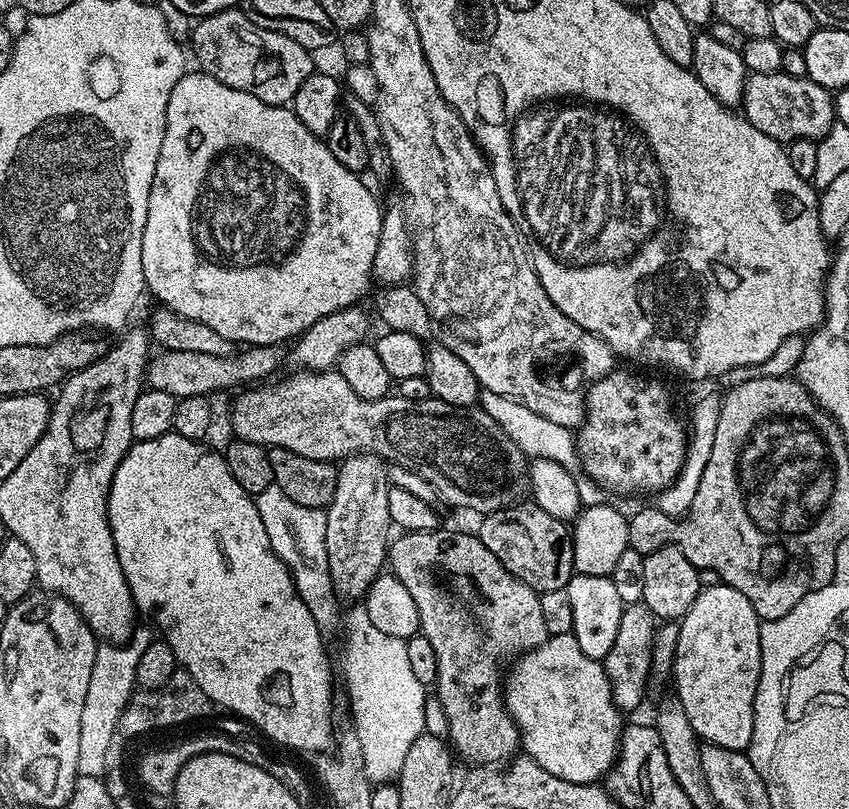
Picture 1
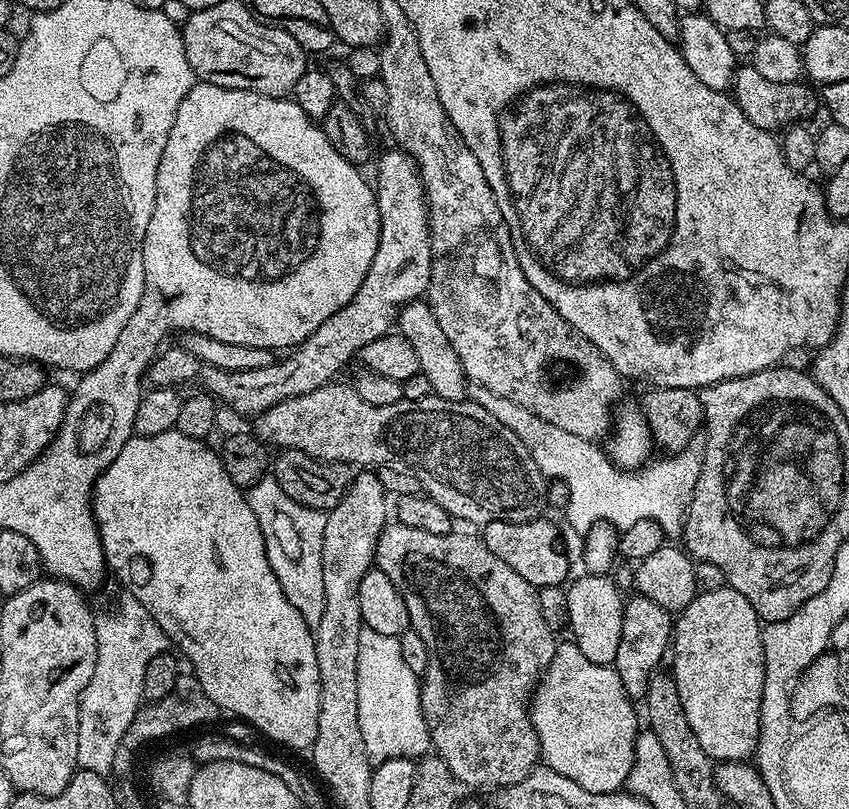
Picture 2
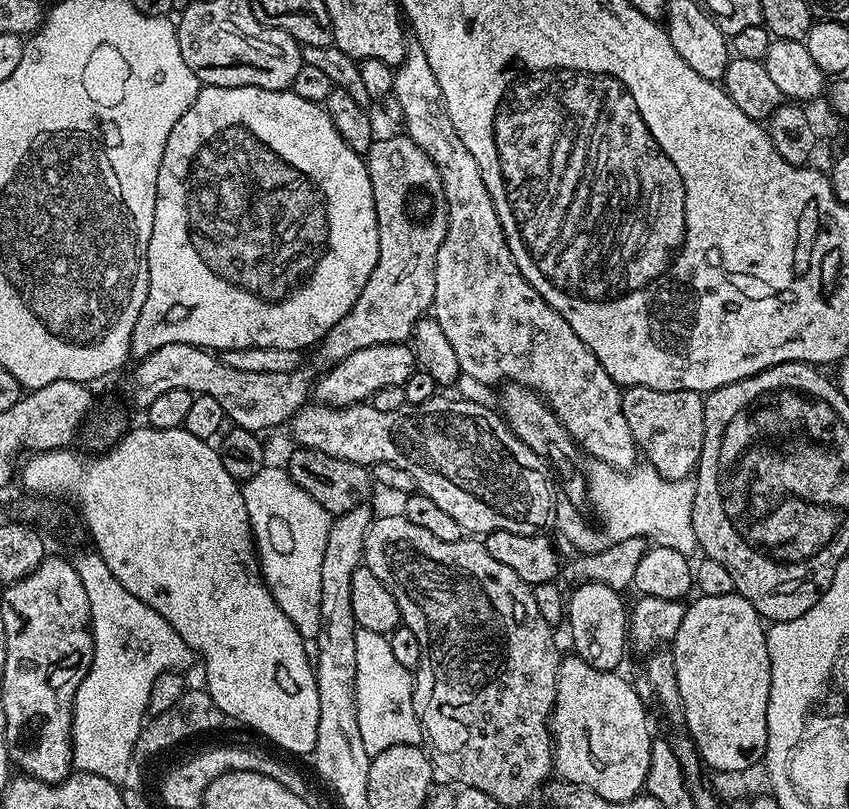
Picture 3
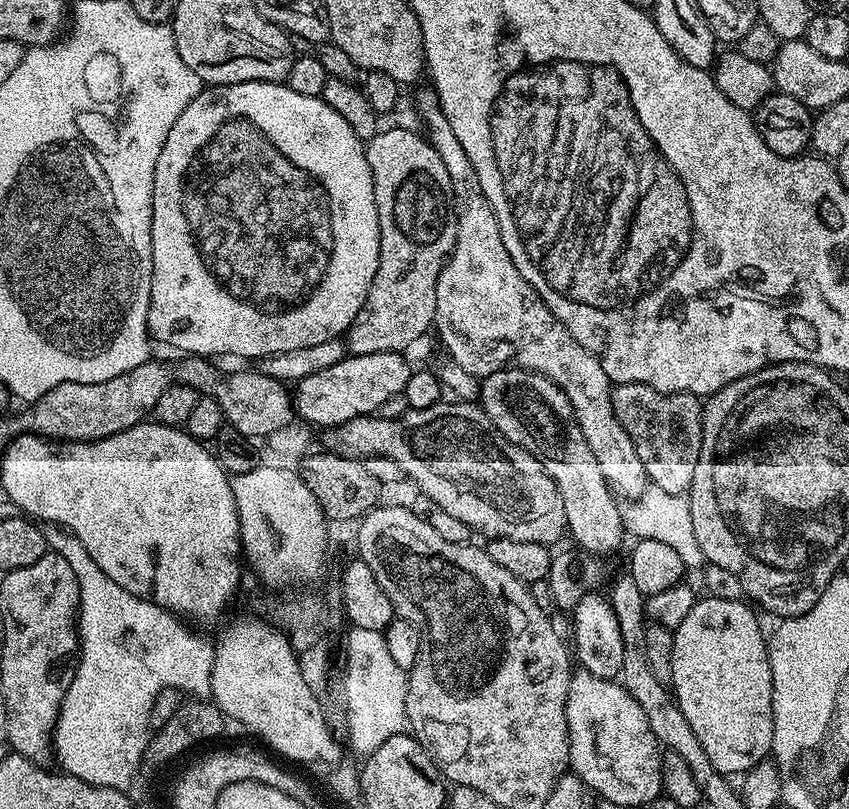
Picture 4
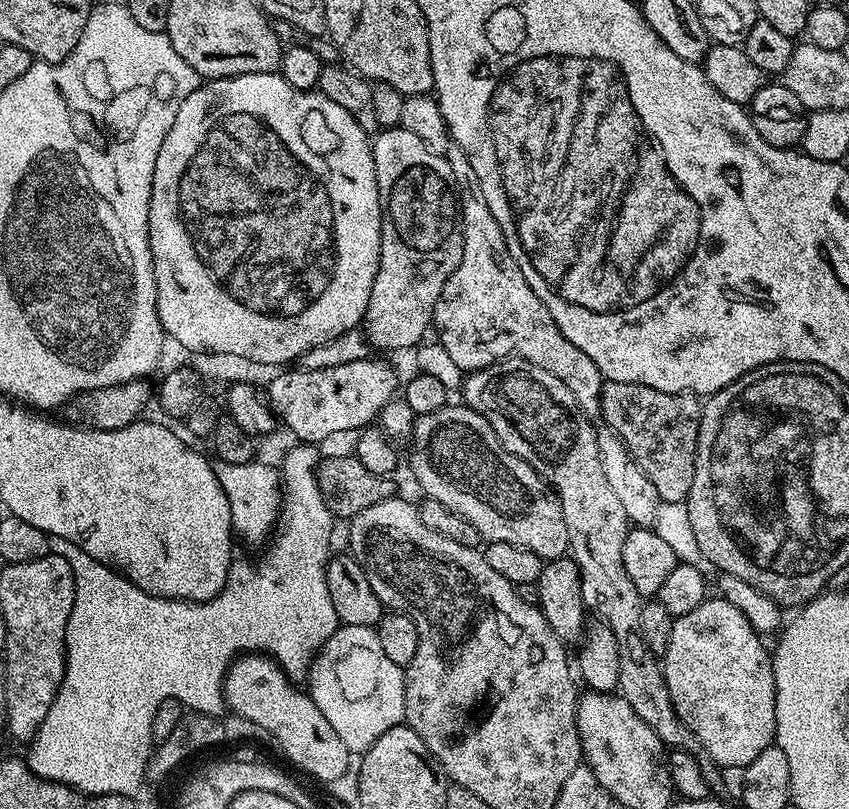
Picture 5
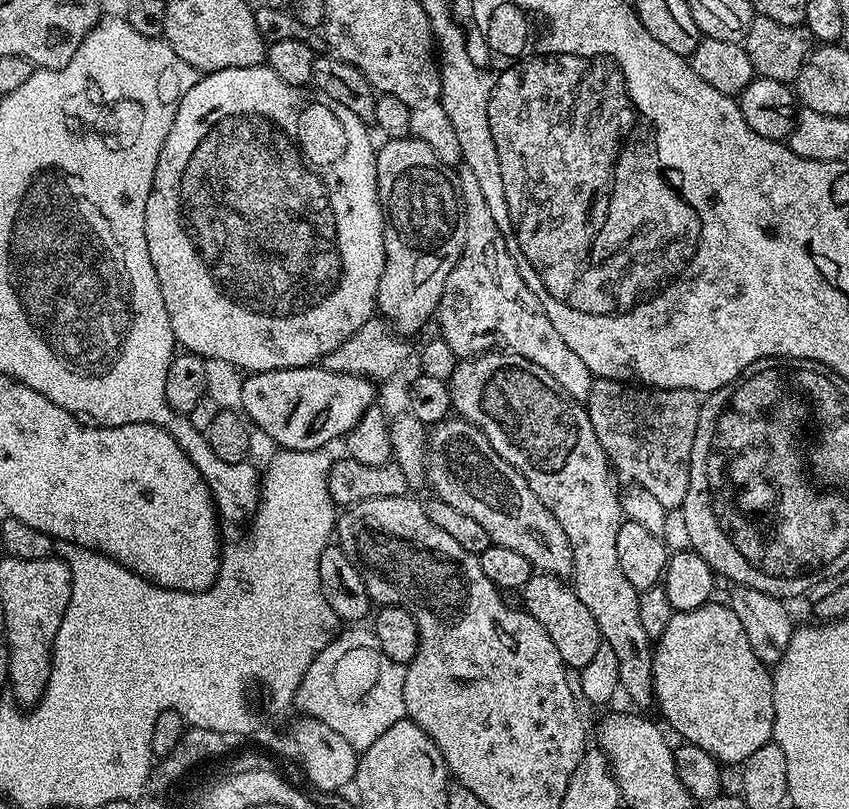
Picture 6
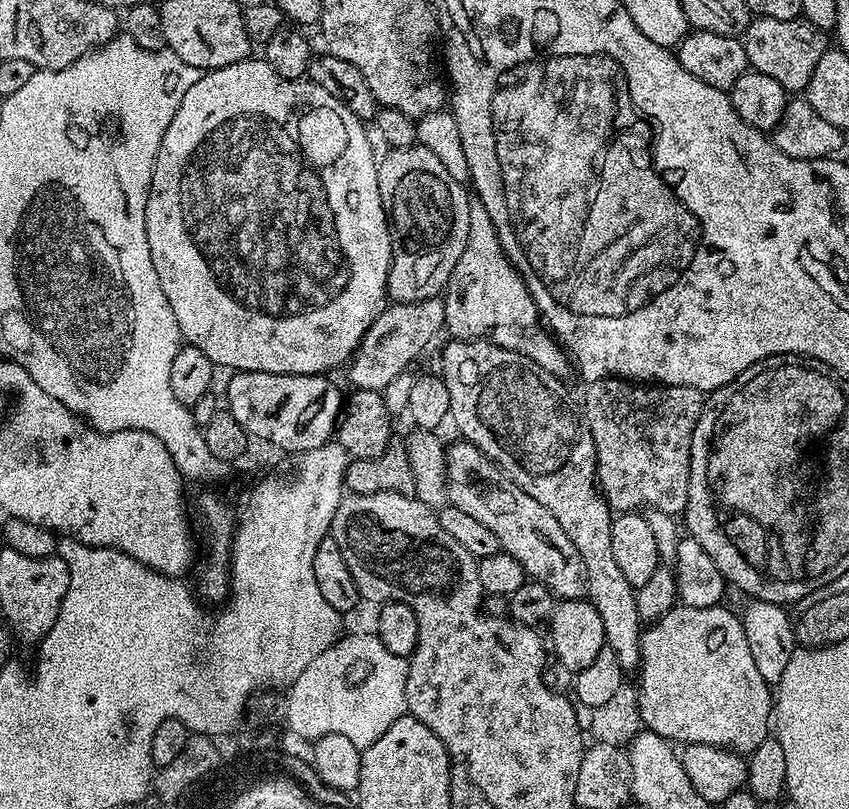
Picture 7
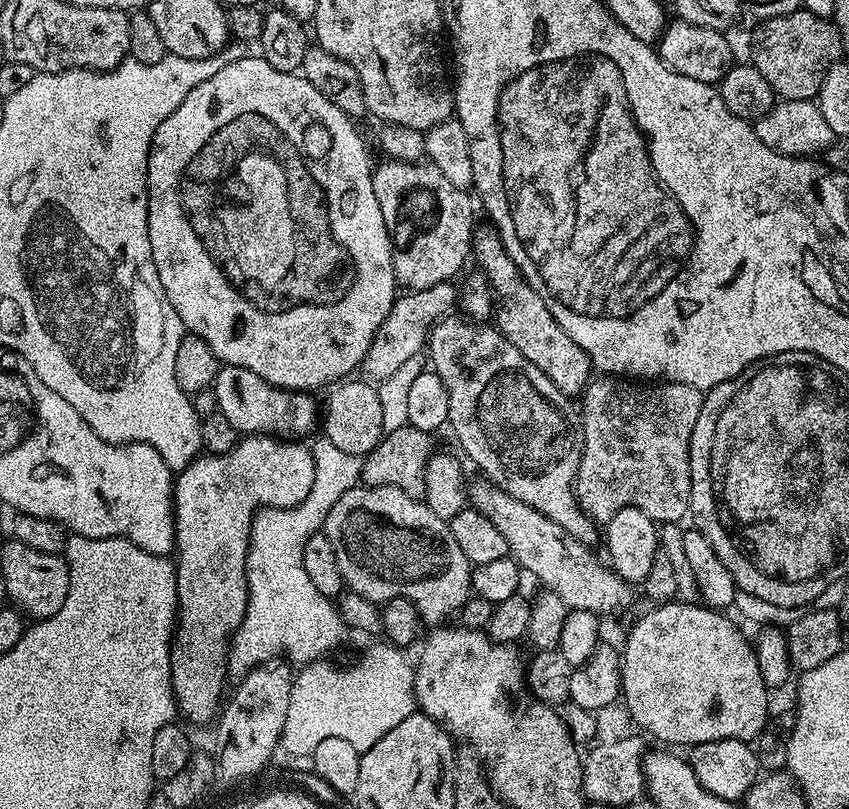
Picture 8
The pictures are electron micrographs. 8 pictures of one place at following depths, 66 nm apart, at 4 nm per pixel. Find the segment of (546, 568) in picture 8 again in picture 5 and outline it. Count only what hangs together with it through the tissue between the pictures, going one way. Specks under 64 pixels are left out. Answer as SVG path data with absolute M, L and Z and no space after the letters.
M452 402L434 410L434 414L417 416L410 437L411 444L412 472L424 491L423 495L429 500L442 502L442 506L446 506L446 510L454 510L454 514L462 514L466 522L474 522L478 534L485 541L497 540L522 546L538 554L545 562L559 560L569 551L566 522L563 521L562 506L556 496L546 490L544 481L529 464L504 449L502 442L498 442L498 434L494 434L483 414L463 403Z

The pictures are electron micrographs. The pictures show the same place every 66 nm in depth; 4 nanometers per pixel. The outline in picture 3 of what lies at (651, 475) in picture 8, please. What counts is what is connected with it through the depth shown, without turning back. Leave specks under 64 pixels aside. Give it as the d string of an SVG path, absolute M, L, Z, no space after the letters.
M646 386L624 388L622 414L630 422L630 434L649 465L667 480L687 480L696 471L704 445L704 396L690 390L650 390Z

